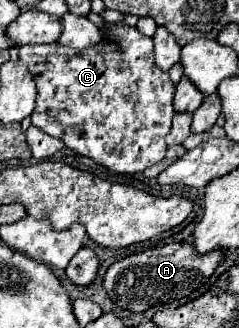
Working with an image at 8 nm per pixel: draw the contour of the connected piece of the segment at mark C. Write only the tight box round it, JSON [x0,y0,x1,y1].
[19,25,175,173]

